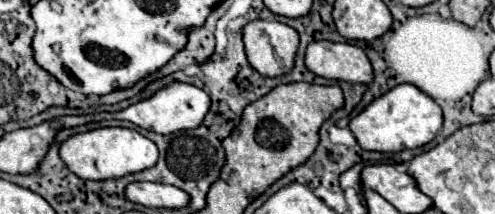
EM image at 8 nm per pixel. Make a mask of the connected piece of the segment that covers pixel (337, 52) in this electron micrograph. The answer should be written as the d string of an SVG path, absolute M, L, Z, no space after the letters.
M312 41L306 47L306 67L324 77L348 83L370 83L372 67L366 53L352 43Z

